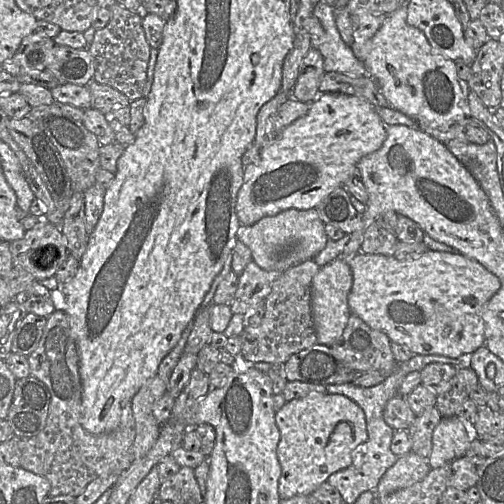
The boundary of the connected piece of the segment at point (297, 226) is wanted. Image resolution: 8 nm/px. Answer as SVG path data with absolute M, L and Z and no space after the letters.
M315 208L307 210L287 209L276 215L267 216L256 223L240 225L236 238L243 242L251 251L253 261L264 270L275 270L281 257L279 252L287 247L294 250L290 253L298 258L298 263L313 259L325 247L328 237L324 223Z

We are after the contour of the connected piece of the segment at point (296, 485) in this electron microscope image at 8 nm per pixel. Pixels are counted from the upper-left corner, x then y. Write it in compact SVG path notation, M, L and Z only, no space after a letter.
M311 392L305 397L290 400L286 402L279 411L276 412L275 422L280 432L280 440L277 447L277 457L281 466L281 475L279 477L278 484L278 493L281 500L288 499L296 495L311 495L312 492L316 490L323 482L327 481L331 474L347 468L352 462L353 451L368 438L364 411L352 399L340 394Z

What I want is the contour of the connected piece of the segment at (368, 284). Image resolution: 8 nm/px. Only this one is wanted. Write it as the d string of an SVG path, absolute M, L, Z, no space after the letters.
M429 250L422 255L406 260L380 254L358 252L347 262L352 271L352 288L348 305L371 328L385 333L395 343L406 346L417 355L442 355L458 358L472 354L485 345L483 309L500 289L501 282L479 262L459 253Z

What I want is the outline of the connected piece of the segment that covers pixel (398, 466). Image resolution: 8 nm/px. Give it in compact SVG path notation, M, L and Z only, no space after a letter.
M410 451L399 456L396 463L386 471L375 489L375 494L380 499L407 488L424 479L430 470L429 458L423 458Z

